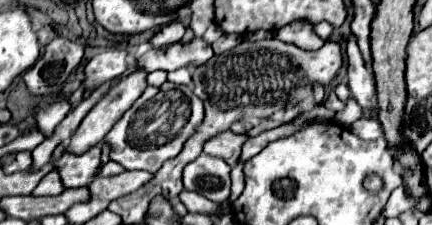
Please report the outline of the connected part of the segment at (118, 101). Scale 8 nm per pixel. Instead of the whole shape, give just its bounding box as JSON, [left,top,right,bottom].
[67,70,147,154]

